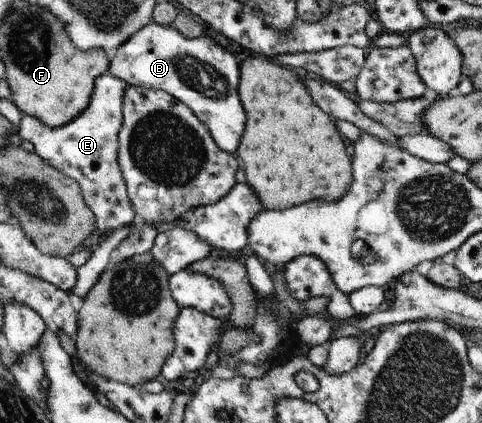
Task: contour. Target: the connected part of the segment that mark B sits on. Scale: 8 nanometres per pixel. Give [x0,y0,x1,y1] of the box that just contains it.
[108,23,246,155]

